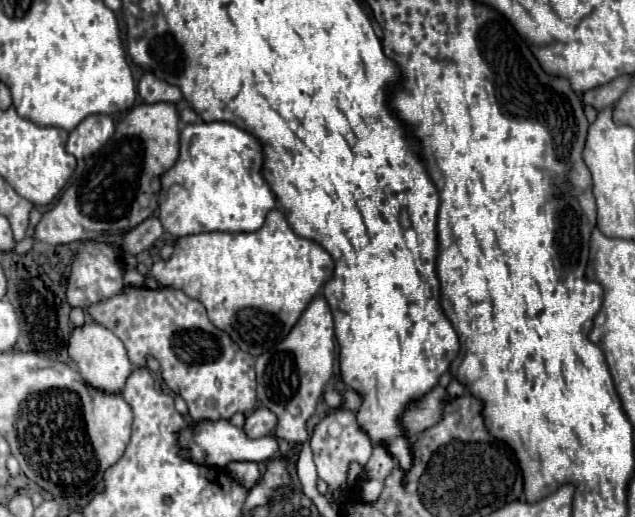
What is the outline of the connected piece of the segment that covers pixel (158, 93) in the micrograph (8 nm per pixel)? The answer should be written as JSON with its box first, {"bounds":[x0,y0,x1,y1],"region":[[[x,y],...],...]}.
{"bounds":[138,72,182,104],"region":[[[146,72],[138,84],[138,94],[146,104],[156,104],[156,100],[172,100],[172,104],[180,104],[182,94],[176,86],[170,86],[150,72]]]}

